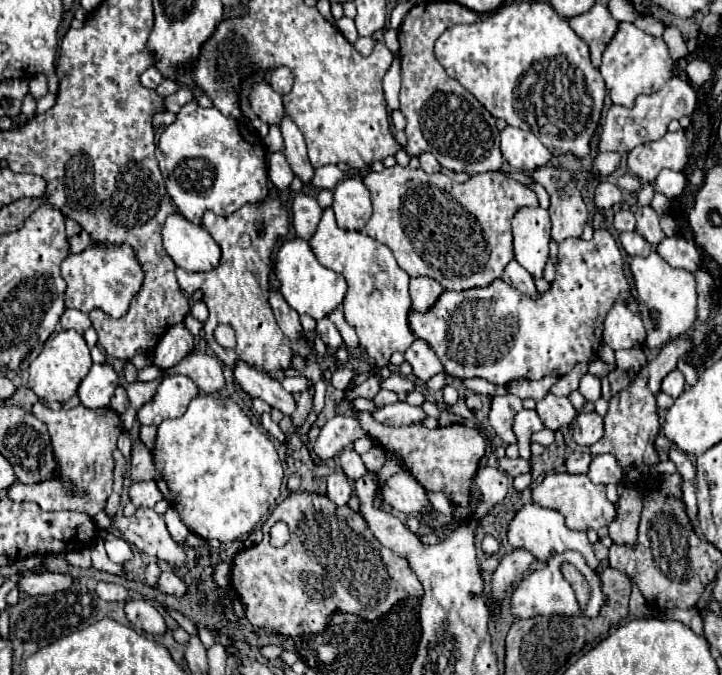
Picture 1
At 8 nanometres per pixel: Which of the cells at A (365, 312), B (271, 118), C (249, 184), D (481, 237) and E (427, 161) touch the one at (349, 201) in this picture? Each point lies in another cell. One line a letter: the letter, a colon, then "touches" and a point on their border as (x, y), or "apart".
A: touches (340, 226)
B: apart
C: apart
D: touches (370, 200)
E: apart

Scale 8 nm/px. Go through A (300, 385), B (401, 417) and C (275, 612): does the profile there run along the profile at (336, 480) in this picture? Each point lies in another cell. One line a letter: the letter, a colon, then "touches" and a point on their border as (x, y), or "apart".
A: apart
B: apart
C: touches (331, 500)

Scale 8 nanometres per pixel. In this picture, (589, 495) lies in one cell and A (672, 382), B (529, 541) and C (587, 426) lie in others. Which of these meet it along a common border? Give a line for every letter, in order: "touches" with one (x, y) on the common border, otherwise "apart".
A: apart
B: touches (560, 514)
C: apart

